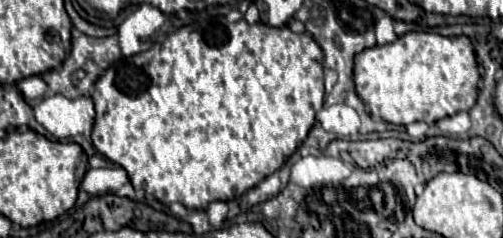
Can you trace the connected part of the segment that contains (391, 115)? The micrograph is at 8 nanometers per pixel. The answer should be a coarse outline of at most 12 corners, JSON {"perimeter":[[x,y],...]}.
{"perimeter":[[408,32],[360,52],[372,116],[434,124],[476,104],[468,36]]}

